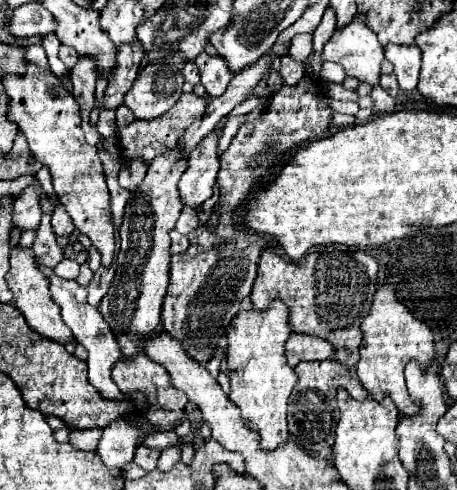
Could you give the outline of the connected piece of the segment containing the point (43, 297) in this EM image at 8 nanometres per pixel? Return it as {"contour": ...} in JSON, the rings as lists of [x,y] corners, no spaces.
{"contour":[[[14,246],[12,248],[10,270],[6,274],[6,282],[8,282],[8,286],[10,286],[12,294],[14,294],[14,306],[22,312],[22,316],[26,318],[28,326],[34,332],[38,332],[40,336],[46,336],[50,340],[56,340],[60,344],[70,342],[74,338],[72,332],[68,332],[68,326],[64,324],[64,320],[60,316],[60,306],[52,300],[48,278],[40,272],[32,248],[22,248],[22,246]]]}

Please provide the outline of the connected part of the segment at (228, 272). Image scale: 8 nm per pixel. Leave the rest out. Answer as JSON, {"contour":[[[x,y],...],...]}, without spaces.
{"contour":[[[306,74],[298,84],[284,84],[274,92],[268,98],[266,112],[262,110],[256,120],[244,122],[228,150],[220,156],[220,198],[212,208],[212,216],[220,216],[218,226],[210,230],[208,222],[198,224],[188,234],[188,250],[172,256],[170,286],[162,308],[162,328],[178,338],[184,350],[200,364],[212,358],[228,322],[242,310],[240,304],[250,294],[256,278],[260,250],[266,246],[266,238],[244,222],[248,204],[282,172],[304,142],[320,140],[328,134],[330,120],[332,108],[328,106],[328,96],[320,82]]]}

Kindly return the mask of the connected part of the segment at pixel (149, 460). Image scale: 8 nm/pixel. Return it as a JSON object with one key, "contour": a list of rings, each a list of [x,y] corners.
{"contour":[[[140,445],[136,449],[134,462],[136,462],[140,468],[144,468],[146,472],[150,472],[150,470],[156,468],[158,456],[160,456],[160,450],[145,449],[145,446]]]}

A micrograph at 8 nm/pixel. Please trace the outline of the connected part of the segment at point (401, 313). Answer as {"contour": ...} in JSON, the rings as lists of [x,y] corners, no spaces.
{"contour":[[[380,284],[374,294],[370,314],[360,324],[360,330],[364,338],[360,344],[360,360],[356,364],[358,380],[370,392],[372,398],[380,400],[384,394],[388,394],[402,414],[416,414],[416,406],[406,390],[404,366],[410,360],[416,360],[424,366],[434,360],[434,336],[430,328],[396,298],[396,290],[392,288],[392,284]]]}

